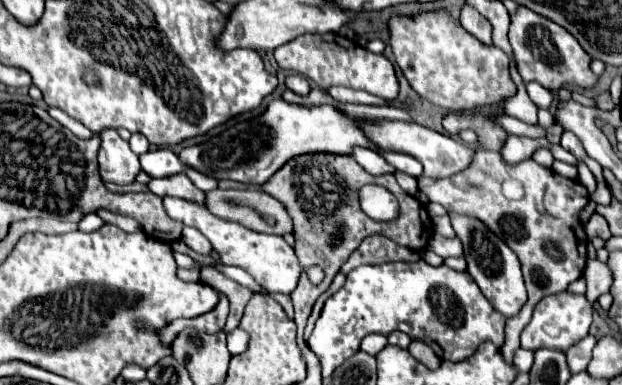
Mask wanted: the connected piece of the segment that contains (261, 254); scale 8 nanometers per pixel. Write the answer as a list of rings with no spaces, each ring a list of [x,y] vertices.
[[[164,197],[164,209],[172,219],[198,229],[212,243],[212,247],[220,253],[222,263],[242,267],[246,273],[250,273],[256,279],[256,283],[262,283],[262,287],[268,293],[286,293],[288,295],[294,291],[302,269],[298,265],[294,249],[280,235],[264,235],[264,233],[256,233],[246,227],[240,227],[238,223],[222,221],[222,219],[214,217],[204,205],[198,205],[198,203],[186,201],[186,199],[178,199],[178,197]]]

